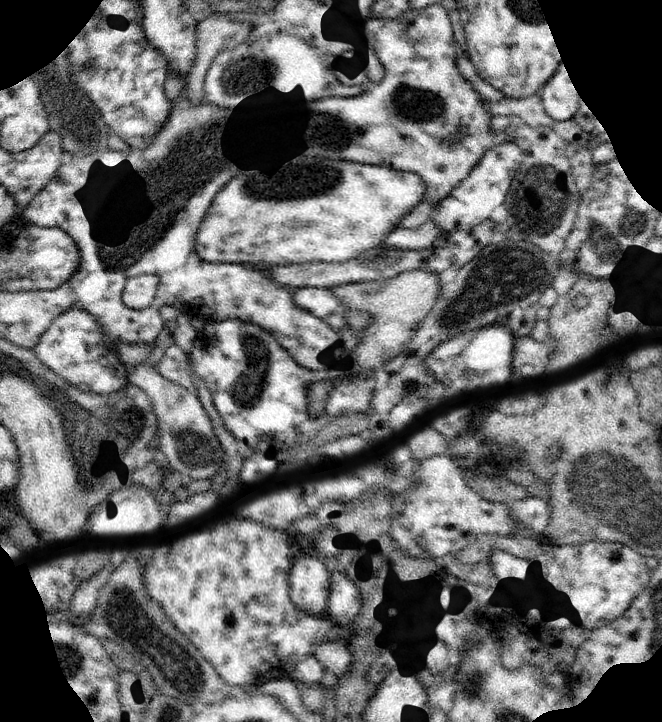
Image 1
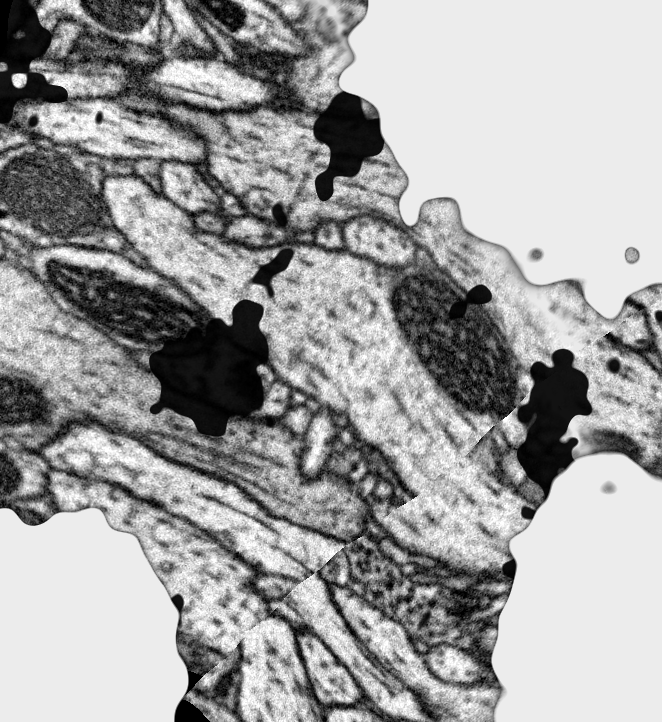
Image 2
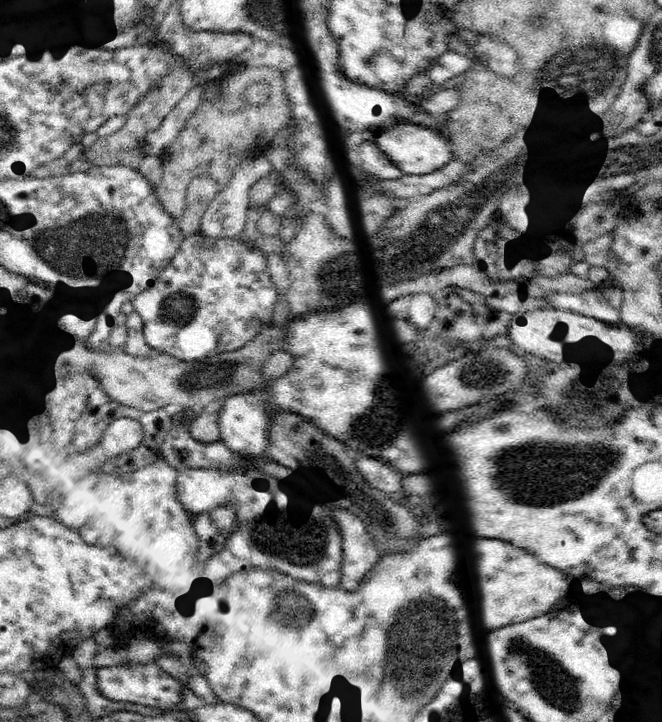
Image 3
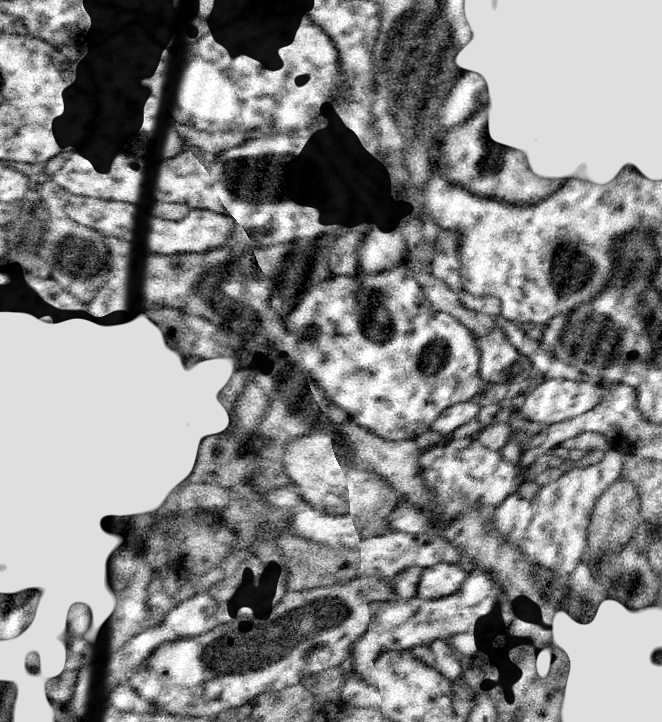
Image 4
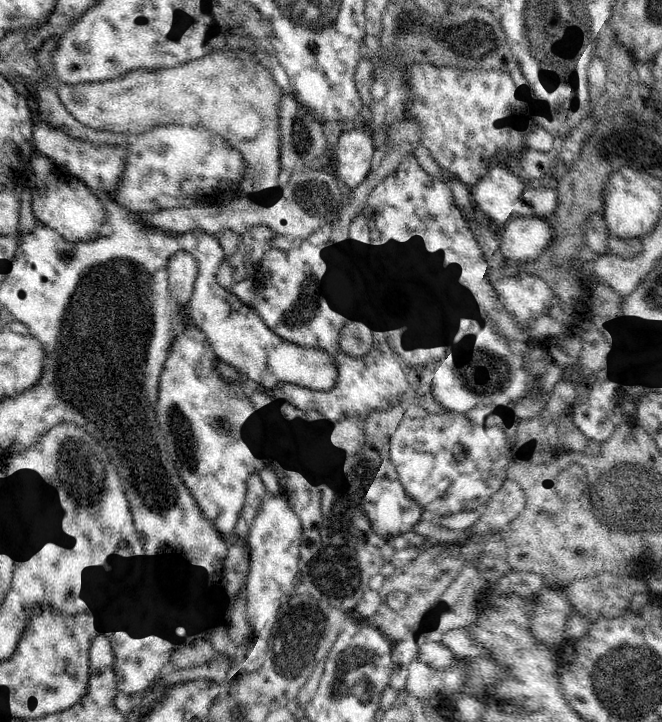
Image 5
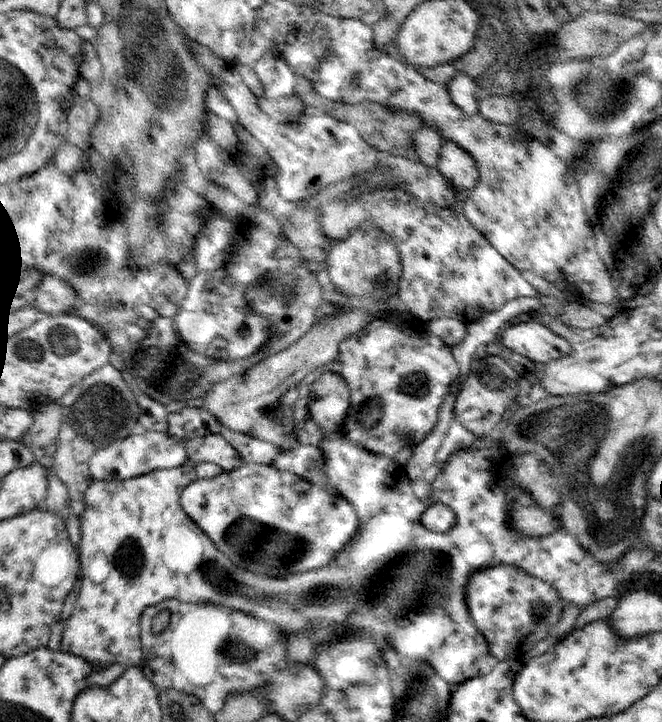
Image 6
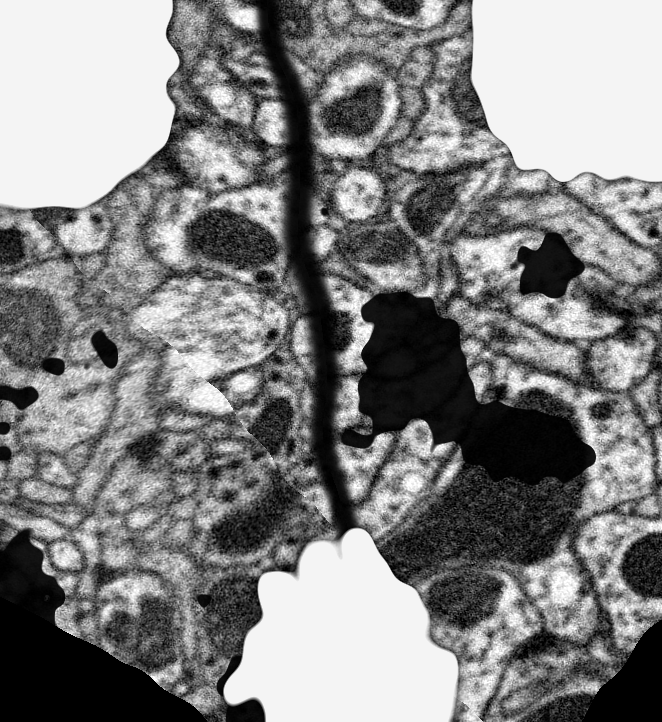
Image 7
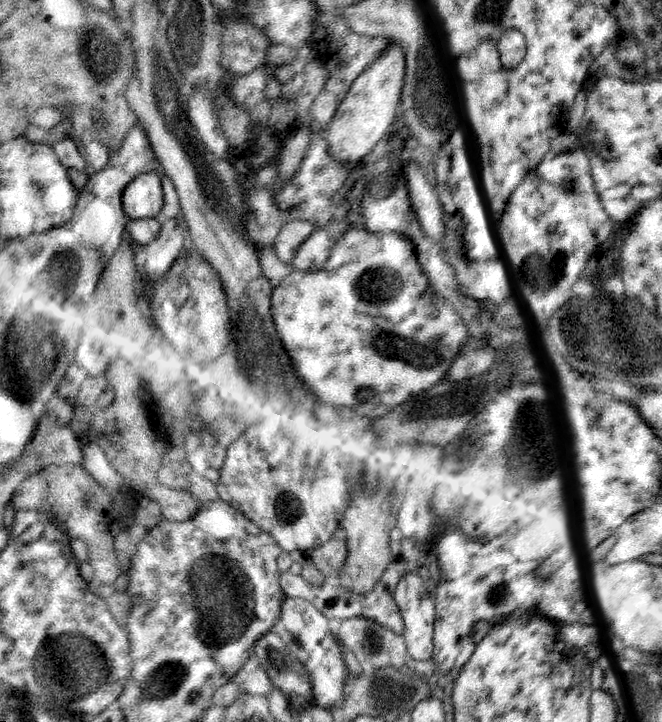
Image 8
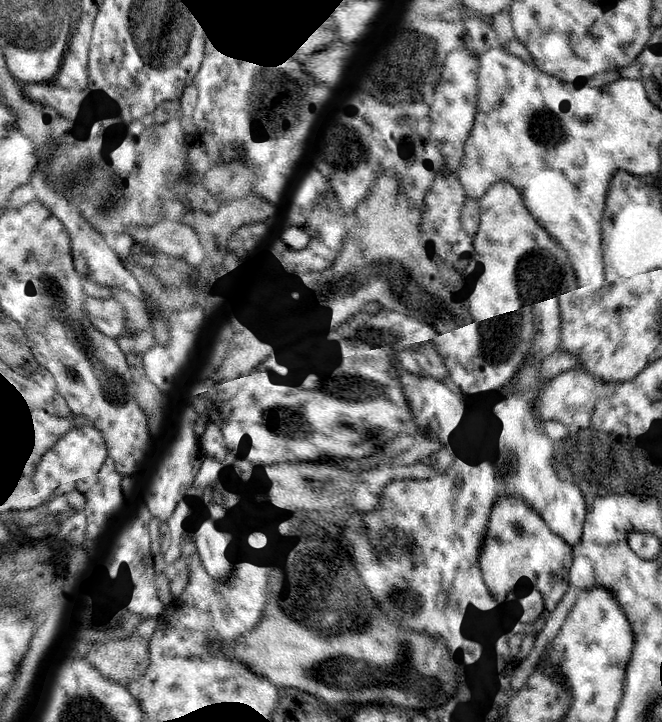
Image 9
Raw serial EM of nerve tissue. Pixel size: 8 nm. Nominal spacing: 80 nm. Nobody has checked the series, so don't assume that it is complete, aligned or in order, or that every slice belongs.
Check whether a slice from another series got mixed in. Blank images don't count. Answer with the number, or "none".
2

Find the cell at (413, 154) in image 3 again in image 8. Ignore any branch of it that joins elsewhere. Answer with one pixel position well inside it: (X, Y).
(144, 196)

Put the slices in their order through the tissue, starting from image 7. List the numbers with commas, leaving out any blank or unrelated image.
7, 5, 1, 6, 9, 4, 8, 3

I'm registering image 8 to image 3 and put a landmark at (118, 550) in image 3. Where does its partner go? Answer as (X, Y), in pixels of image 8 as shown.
(501, 610)

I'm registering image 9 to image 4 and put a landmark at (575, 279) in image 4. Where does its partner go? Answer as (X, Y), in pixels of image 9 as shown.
(393, 607)

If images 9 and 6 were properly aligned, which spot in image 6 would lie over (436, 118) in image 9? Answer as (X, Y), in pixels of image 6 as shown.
(142, 440)

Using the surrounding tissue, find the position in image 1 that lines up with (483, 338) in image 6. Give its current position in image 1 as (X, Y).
(223, 484)

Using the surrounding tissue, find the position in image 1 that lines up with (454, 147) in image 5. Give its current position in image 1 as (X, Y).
(247, 569)

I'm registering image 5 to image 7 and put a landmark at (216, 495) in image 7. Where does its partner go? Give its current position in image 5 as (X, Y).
(369, 568)

